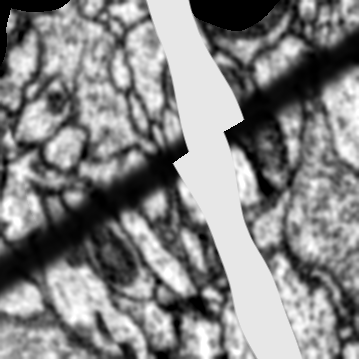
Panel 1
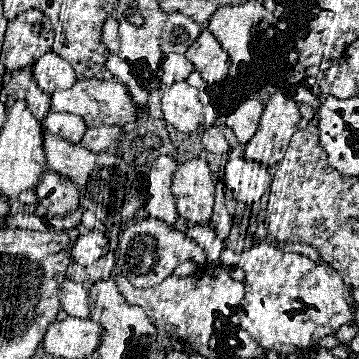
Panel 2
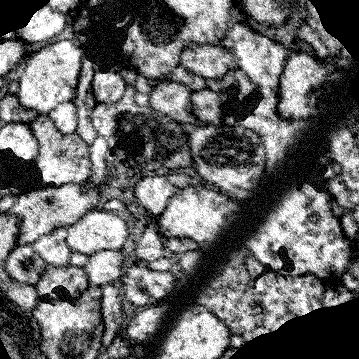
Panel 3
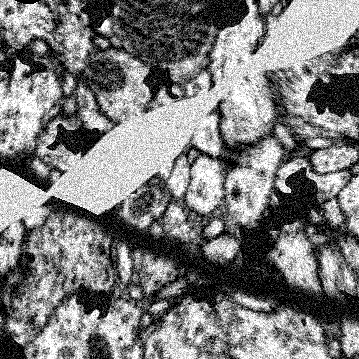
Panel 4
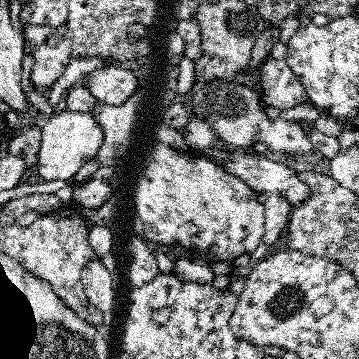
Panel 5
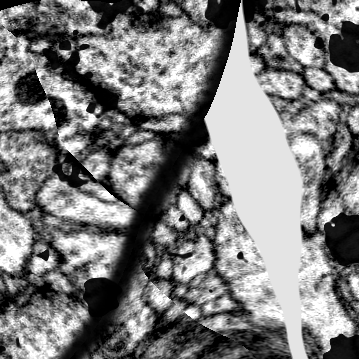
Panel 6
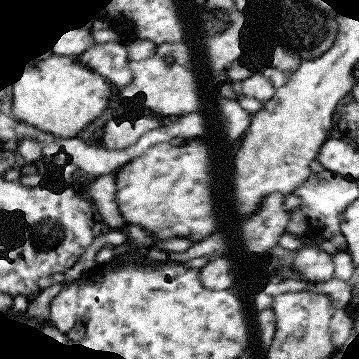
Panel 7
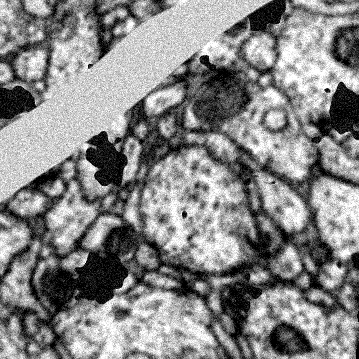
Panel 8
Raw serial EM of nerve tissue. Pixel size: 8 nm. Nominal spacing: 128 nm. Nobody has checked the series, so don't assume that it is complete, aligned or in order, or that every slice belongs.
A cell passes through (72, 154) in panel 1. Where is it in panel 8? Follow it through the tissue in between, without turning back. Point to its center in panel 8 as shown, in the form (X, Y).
(30, 63)

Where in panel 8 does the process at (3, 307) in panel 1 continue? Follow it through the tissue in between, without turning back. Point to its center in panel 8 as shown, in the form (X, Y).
(138, 340)

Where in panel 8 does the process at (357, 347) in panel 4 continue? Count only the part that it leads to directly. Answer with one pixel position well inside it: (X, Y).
(15, 290)

